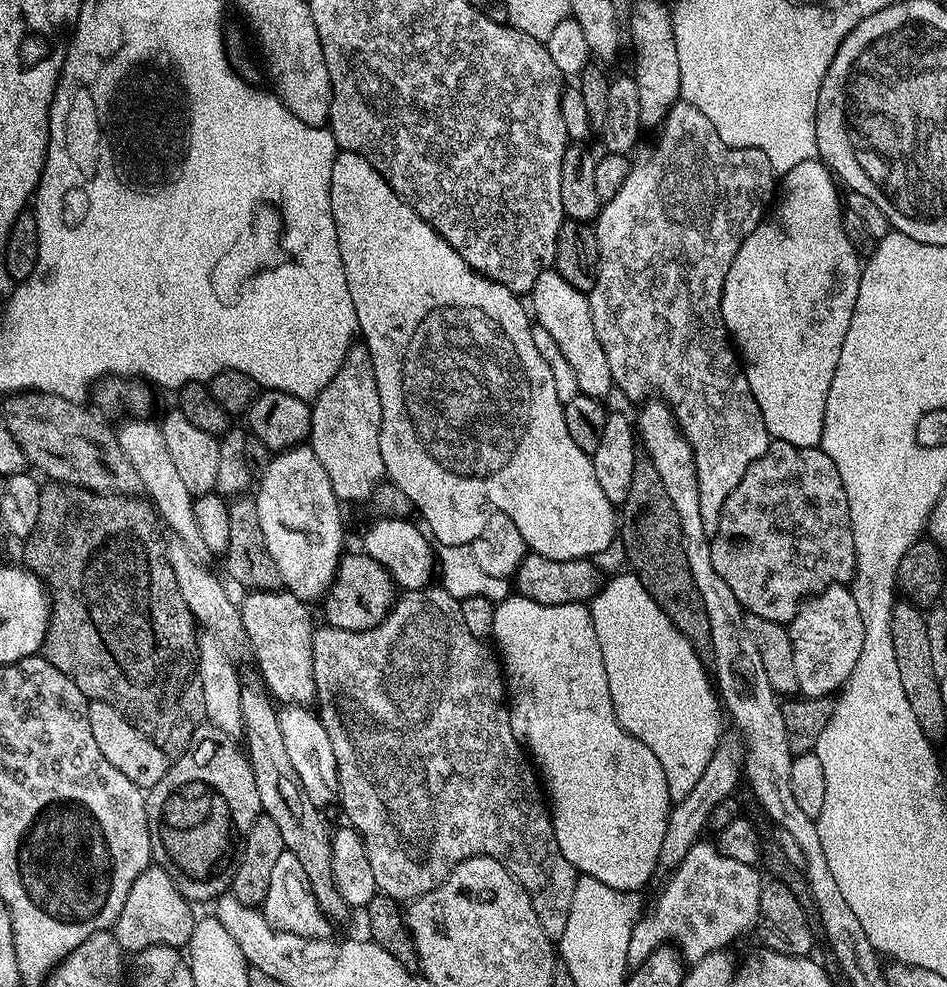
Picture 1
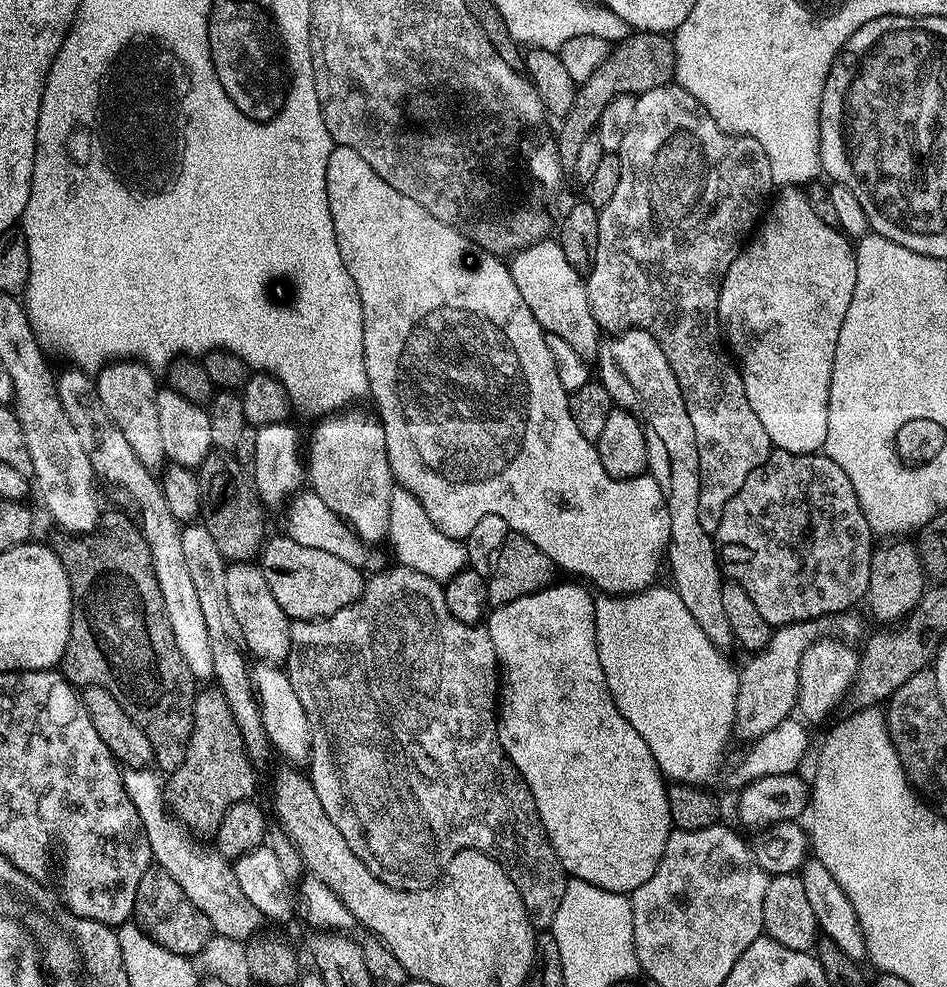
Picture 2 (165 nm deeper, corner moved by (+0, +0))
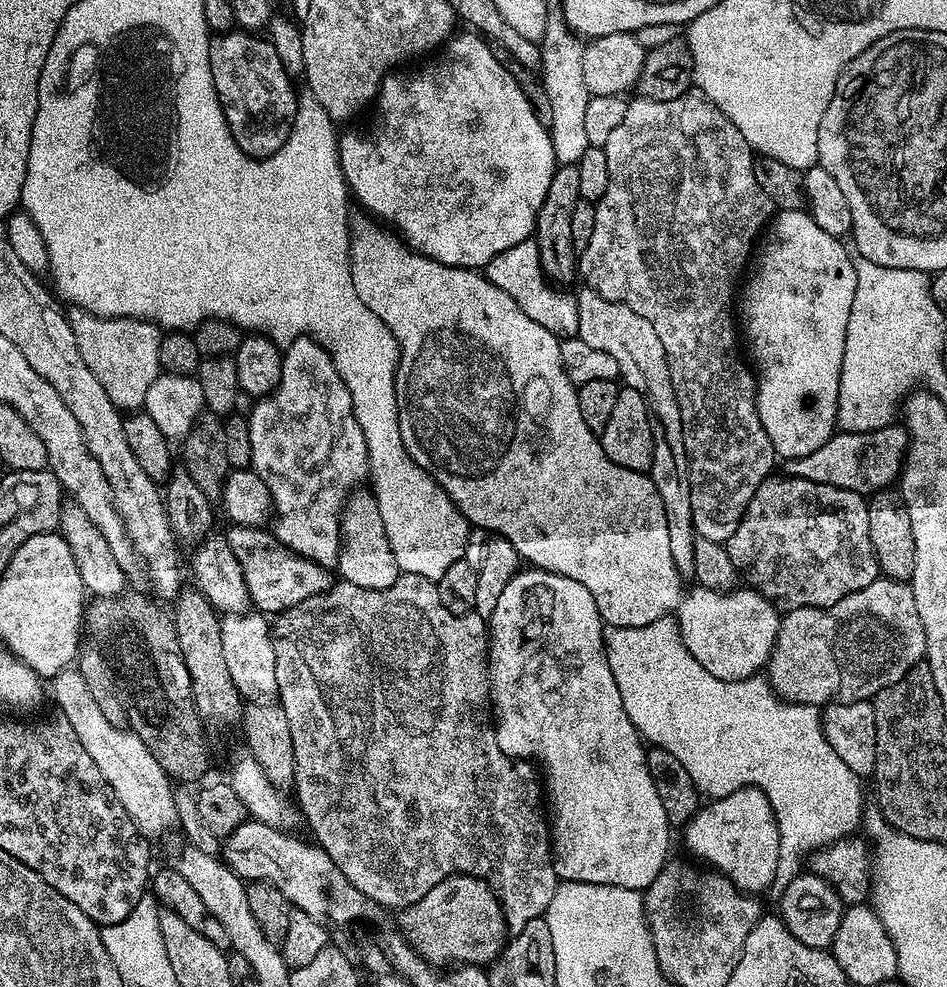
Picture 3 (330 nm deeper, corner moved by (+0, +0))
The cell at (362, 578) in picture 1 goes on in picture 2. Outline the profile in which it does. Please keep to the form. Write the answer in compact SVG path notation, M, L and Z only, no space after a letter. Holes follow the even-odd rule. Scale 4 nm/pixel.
M286 534L269 535L265 539L260 545L258 563L270 586L270 594L278 598L278 606L282 606L289 621L319 620L342 610L342 606L350 606L364 592L366 576L361 569L342 562L342 558L334 558L334 554L326 554L326 550L302 546L302 542L294 542Z

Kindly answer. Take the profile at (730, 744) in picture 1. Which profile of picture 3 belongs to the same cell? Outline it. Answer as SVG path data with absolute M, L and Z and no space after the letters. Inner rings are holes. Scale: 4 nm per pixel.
M881 578L829 608L799 608L787 613L766 665L766 680L789 704L824 706L837 698L871 701L927 655L926 630L918 618L911 583Z

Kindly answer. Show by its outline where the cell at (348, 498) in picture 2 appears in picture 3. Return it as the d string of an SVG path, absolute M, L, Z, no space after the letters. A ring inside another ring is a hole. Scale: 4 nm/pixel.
M356 490L345 499L340 517L342 551L338 561L339 579L345 584L362 586L366 590L389 588L402 575L394 562L390 542L386 538L386 526L382 526L382 514L371 491Z

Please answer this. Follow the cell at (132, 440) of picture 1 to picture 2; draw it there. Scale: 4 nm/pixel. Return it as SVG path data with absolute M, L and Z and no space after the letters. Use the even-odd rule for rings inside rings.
M116 358L99 369L94 379L98 398L102 398L102 406L106 406L106 414L110 414L114 426L122 430L126 442L130 442L130 450L138 454L138 462L147 468L160 470L165 467L166 457L158 423L156 376L153 369L136 358Z

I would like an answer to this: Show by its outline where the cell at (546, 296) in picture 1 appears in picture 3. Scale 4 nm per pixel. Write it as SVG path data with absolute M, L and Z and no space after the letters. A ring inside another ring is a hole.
M529 238L518 242L518 246L510 246L510 250L502 250L502 254L495 256L482 272L491 284L498 286L498 290L506 290L506 294L510 294L510 298L514 298L514 302L518 302L522 311L530 314L538 326L546 326L550 334L558 338L572 338L579 333L576 296L550 283L535 239Z

